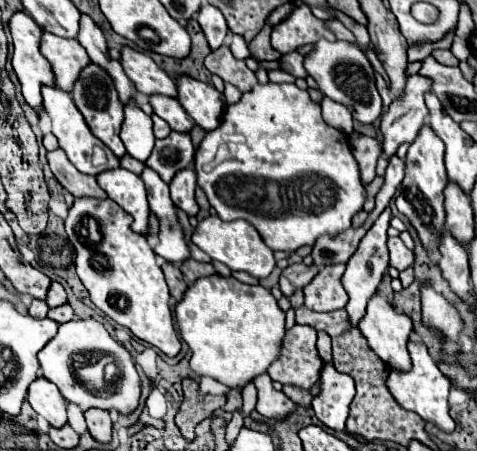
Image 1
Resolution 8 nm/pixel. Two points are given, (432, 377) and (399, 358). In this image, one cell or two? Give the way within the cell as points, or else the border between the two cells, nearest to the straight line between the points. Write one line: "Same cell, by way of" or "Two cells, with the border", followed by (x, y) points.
Two cells, with the border (391, 369), (408, 371), (412, 367), (410, 353), (407, 349), (409, 341)

